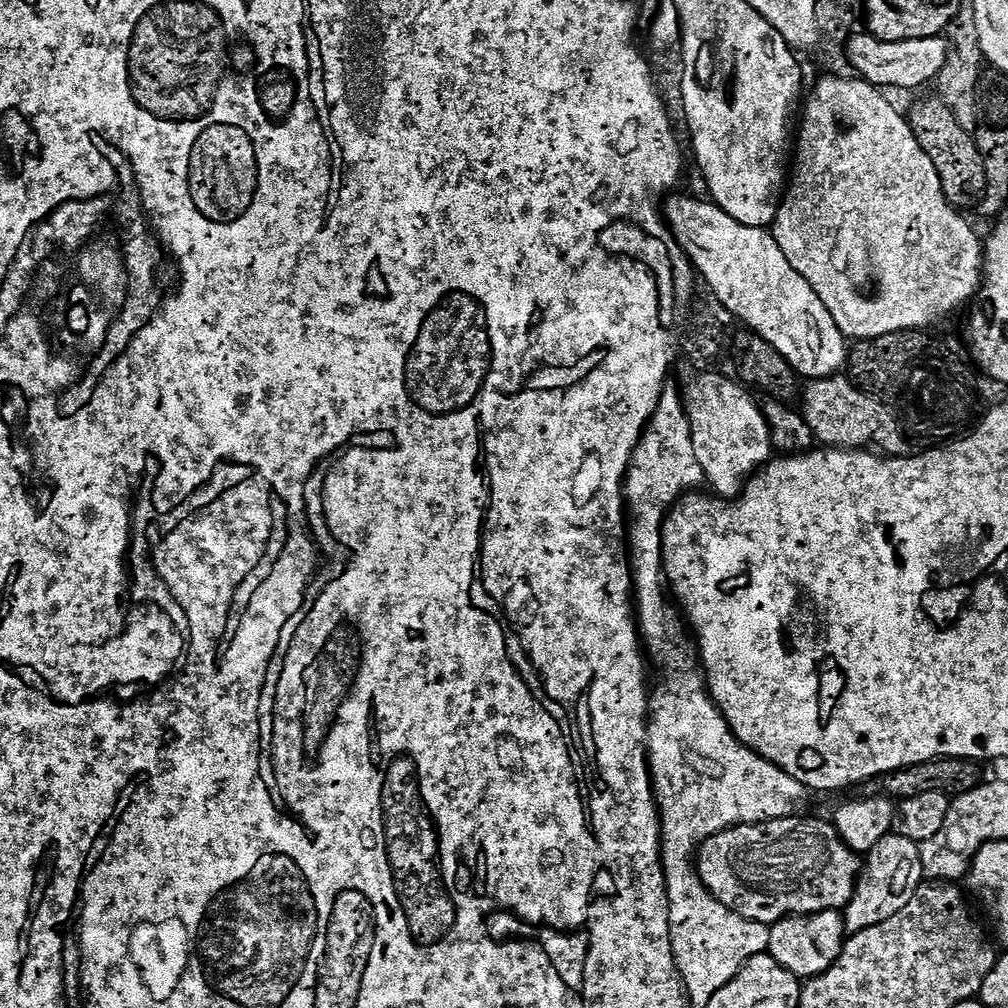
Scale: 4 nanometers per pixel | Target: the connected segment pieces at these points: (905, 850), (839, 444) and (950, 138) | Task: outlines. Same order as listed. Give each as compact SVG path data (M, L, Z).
M895 834L882 838L882 842L878 842L878 846L874 846L874 850L867 853L863 861L860 878L856 882L856 893L846 909L847 927L859 930L868 927L870 922L889 920L901 915L925 880L919 844Z
M847 375L827 376L821 380L813 380L807 386L809 388L805 387L802 392L802 411L806 422L810 422L810 430L814 430L821 445L829 449L845 450L873 448L886 456L909 455L909 437L906 432L904 437L904 432L900 429L901 417L869 392L857 388Z
M940 98L924 100L910 112L910 123L916 131L918 142L934 162L938 174L944 183L946 198L957 209L965 210L977 203L988 185L988 175L984 173L984 159L976 137L957 122L944 101Z

